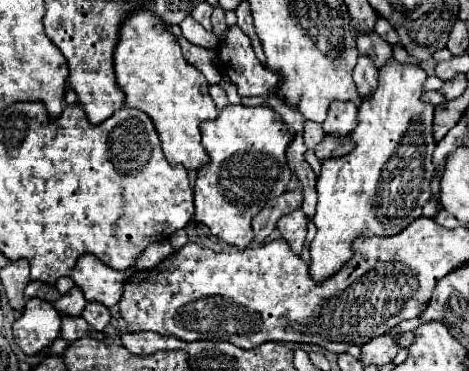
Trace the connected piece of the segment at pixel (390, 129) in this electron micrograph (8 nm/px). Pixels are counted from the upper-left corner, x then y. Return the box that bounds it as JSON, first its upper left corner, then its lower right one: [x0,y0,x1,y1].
[311,58,435,280]

